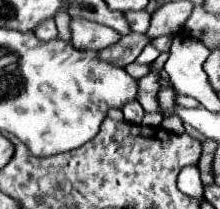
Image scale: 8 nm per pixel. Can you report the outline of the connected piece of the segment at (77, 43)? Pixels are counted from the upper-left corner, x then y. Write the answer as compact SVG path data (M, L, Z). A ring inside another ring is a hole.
M71 18L69 30L71 42L79 50L103 50L119 40L119 34L113 28L87 22L85 18Z

